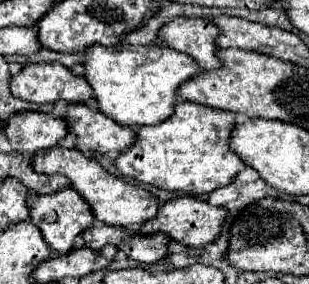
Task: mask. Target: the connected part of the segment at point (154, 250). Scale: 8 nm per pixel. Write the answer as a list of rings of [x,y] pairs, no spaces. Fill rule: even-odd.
[[[153,233],[153,235],[147,235],[147,237],[133,237],[131,247],[121,243],[119,249],[123,249],[135,261],[159,263],[161,259],[165,259],[169,255],[169,251],[167,251],[169,243],[171,243],[169,235]]]

